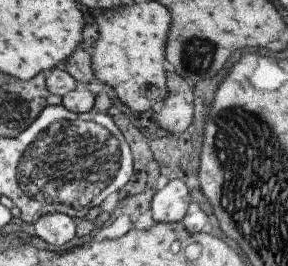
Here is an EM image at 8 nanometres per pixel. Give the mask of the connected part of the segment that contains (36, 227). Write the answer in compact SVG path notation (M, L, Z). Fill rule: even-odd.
M47 213L41 215L32 226L25 228L33 228L31 233L51 246L63 246L75 236L75 221L63 213Z

